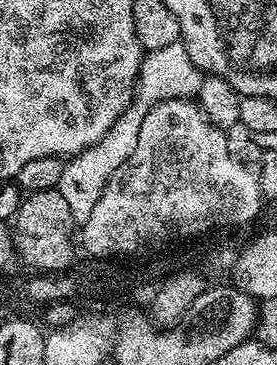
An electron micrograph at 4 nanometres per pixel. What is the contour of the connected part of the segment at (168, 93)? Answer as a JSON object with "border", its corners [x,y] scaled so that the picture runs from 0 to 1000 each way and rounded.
{"border":[[[661,118],[552,132],[516,145],[491,205],[484,260],[448,310],[419,326],[412,345],[397,345],[397,356],[383,356],[383,367],[368,367],[354,389],[300,405],[231,452],[213,521],[224,542],[238,542],[238,564],[253,570],[253,586],[267,597],[307,597],[325,586],[339,559],[368,540],[401,479],[484,419],[484,400],[495,397],[502,359],[531,307],[585,274],[704,266],[722,249],[726,216],[729,200],[700,181],[700,170],[686,170],[686,148],[671,148]]]}

